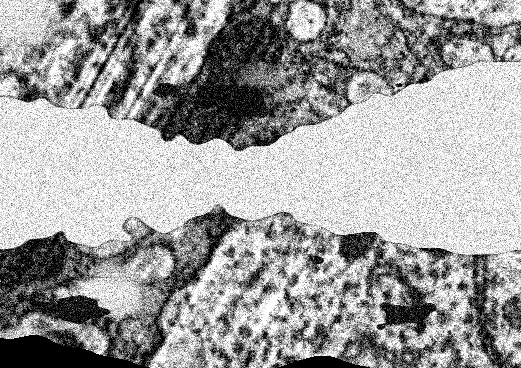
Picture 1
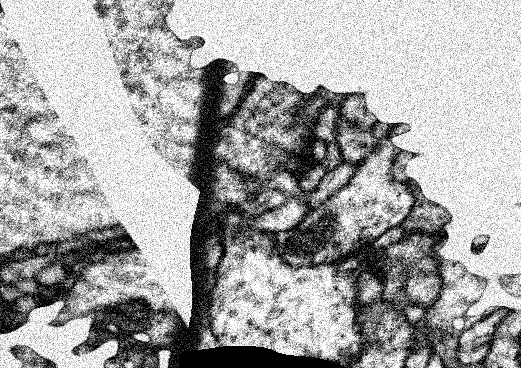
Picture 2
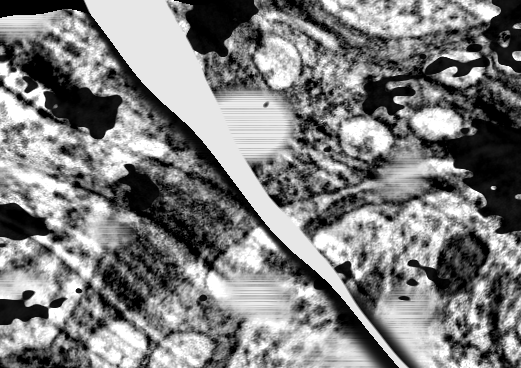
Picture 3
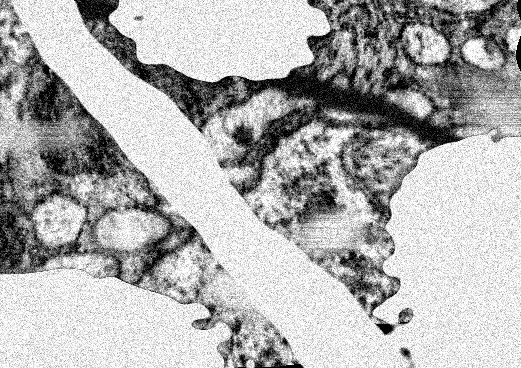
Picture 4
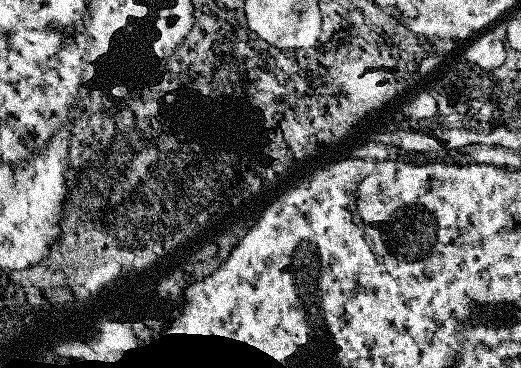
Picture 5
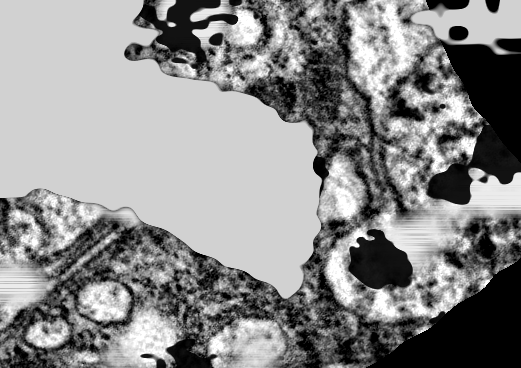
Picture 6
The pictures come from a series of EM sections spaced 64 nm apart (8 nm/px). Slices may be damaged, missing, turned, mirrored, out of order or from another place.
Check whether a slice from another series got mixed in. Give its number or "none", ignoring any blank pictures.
2

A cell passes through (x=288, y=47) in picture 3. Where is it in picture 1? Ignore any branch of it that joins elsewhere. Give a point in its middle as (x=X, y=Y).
(x=306, y=20)

